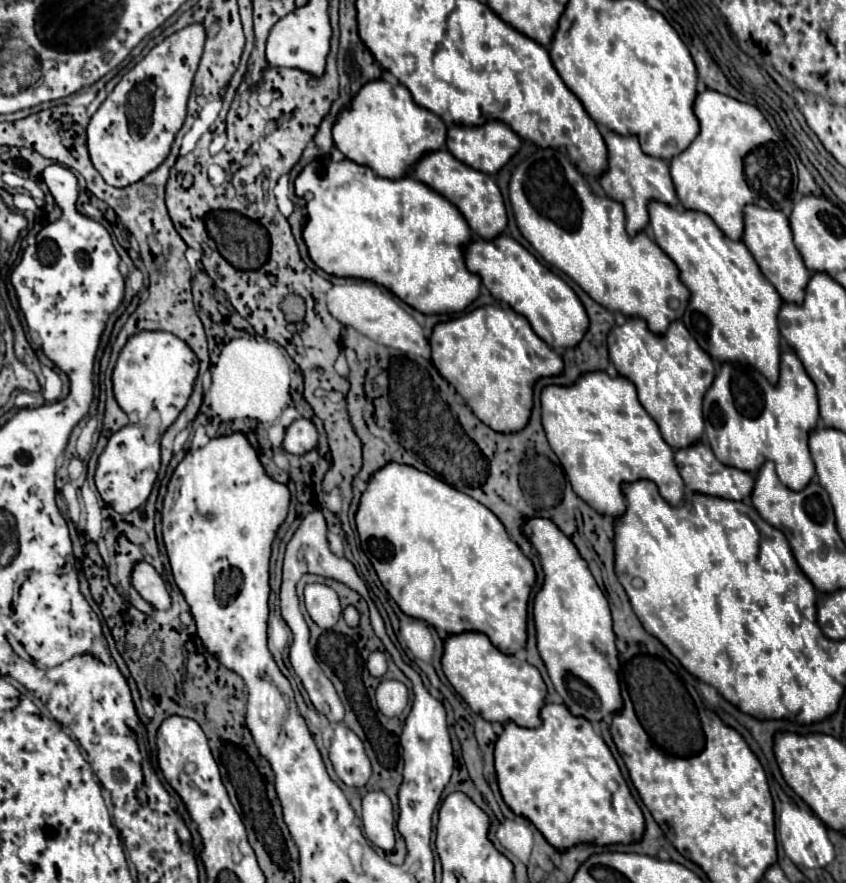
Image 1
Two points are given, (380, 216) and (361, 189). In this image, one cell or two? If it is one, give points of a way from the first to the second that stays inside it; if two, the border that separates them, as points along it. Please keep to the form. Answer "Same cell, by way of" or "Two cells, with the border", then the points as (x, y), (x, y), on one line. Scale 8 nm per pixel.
Same cell, by way of (372, 204)

